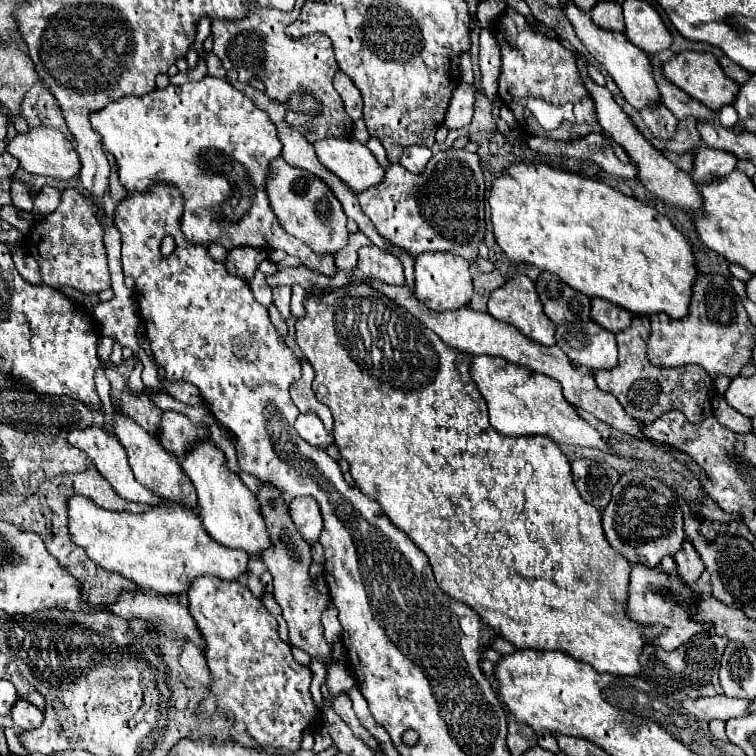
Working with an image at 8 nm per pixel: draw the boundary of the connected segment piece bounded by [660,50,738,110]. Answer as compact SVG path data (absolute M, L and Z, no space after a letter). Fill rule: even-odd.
M680 52L676 54L672 60L664 62L662 64L662 74L668 82L672 82L674 86L678 86L680 90L688 92L688 96L692 96L694 100L706 104L708 108L712 110L720 110L722 106L726 104L732 104L734 102L734 92L738 92L738 86L728 80L720 68L720 64L716 64L718 60L712 56L712 54L706 54L706 52ZM716 66L718 66L718 74L716 74Z

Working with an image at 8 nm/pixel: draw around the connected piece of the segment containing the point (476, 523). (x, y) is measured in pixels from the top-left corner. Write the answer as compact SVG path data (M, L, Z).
M360 284L358 288L336 288L328 292L322 300L306 298L304 300L306 316L304 320L296 322L296 344L300 346L304 358L312 364L316 378L312 382L316 398L326 404L334 416L334 442L340 450L340 456L350 464L350 474L356 482L356 486L372 500L376 500L386 516L404 530L414 544L428 556L430 566L434 570L436 582L450 598L470 606L480 620L496 630L506 642L510 642L516 648L538 648L538 650L562 650L574 656L580 662L590 664L600 674L612 674L612 676L640 676L640 654L646 646L646 634L642 632L640 624L634 624L634 620L626 612L626 600L628 600L628 578L630 578L630 562L624 556L618 556L614 548L604 538L602 524L600 524L600 512L586 504L570 474L570 462L560 452L560 448L544 438L544 436L520 436L520 438L508 438L496 432L488 422L488 410L474 388L474 382L468 374L470 356L458 350L450 350L434 332L428 332L426 326L418 324L410 312L404 308L398 308L386 300L386 296L378 296L368 284Z

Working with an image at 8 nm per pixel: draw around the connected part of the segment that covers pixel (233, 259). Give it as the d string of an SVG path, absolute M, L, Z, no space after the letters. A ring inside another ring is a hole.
M242 246L242 248L230 250L230 254L224 260L224 266L226 266L228 274L238 276L238 278L242 278L246 282L252 282L254 272L258 270L258 264L264 262L266 258L268 258L266 250Z

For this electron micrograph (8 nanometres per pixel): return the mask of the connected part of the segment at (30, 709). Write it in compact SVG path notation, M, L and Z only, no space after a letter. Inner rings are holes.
M18 700L12 708L12 720L16 726L20 726L22 730L34 730L42 724L44 714L30 702L26 700Z

